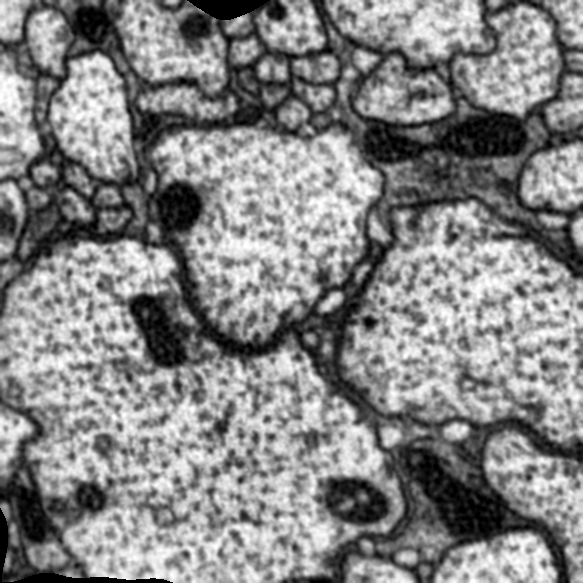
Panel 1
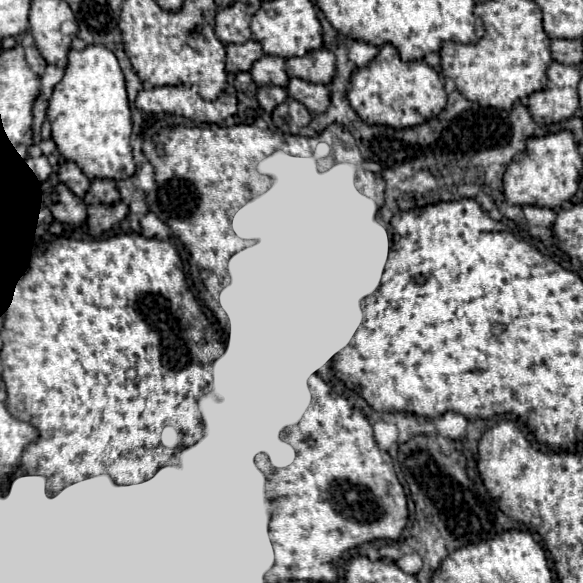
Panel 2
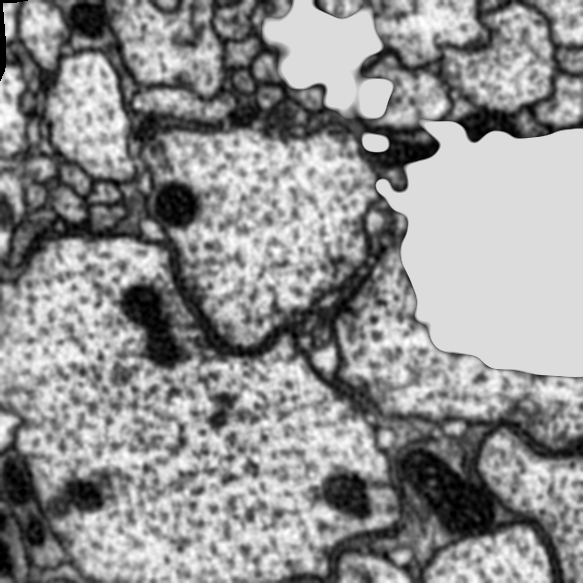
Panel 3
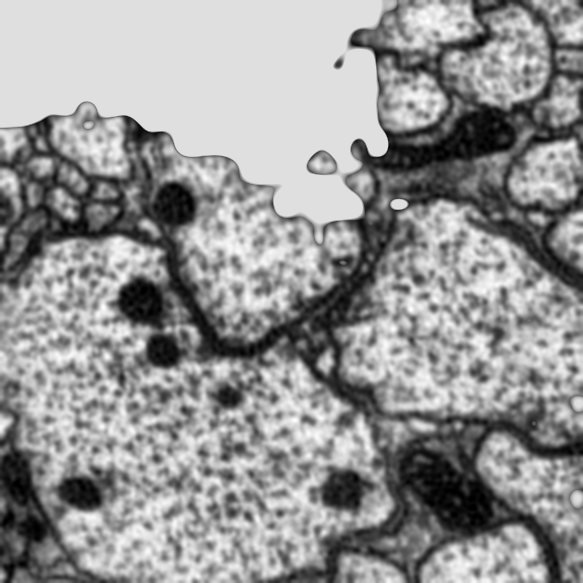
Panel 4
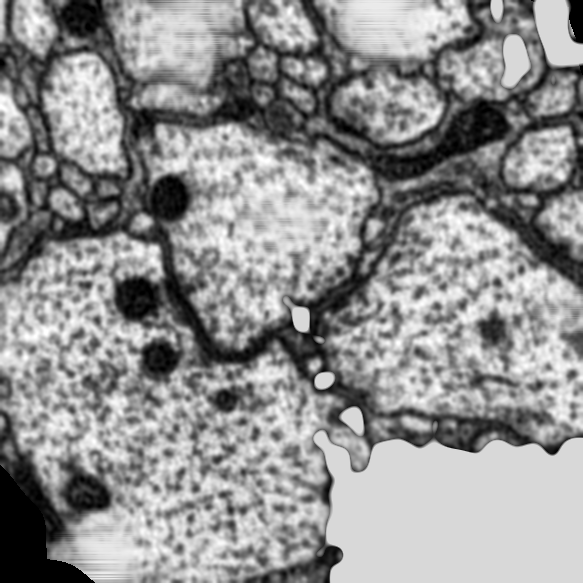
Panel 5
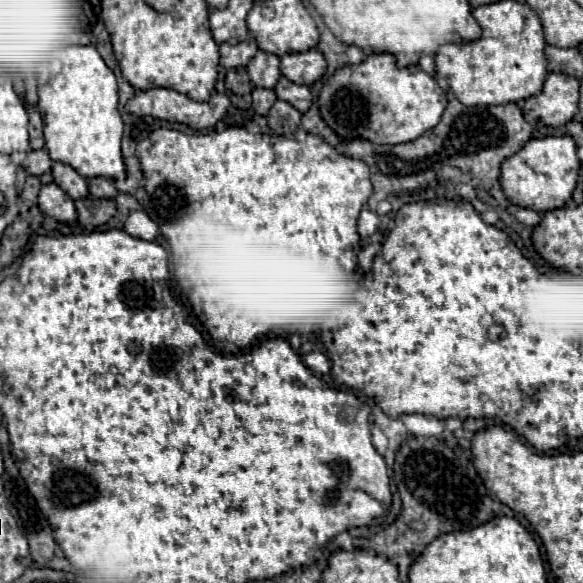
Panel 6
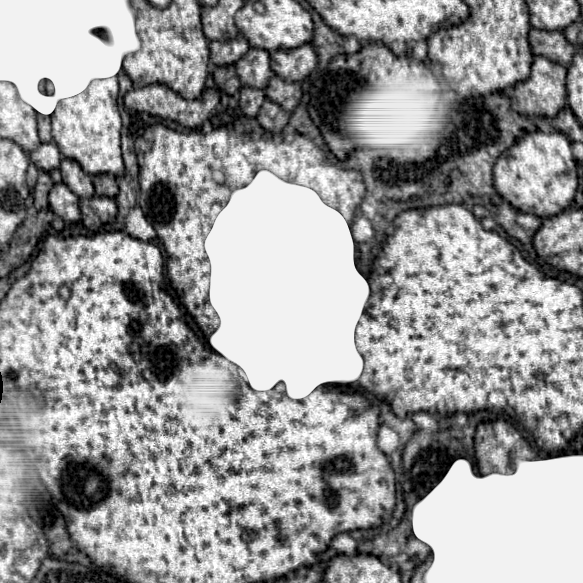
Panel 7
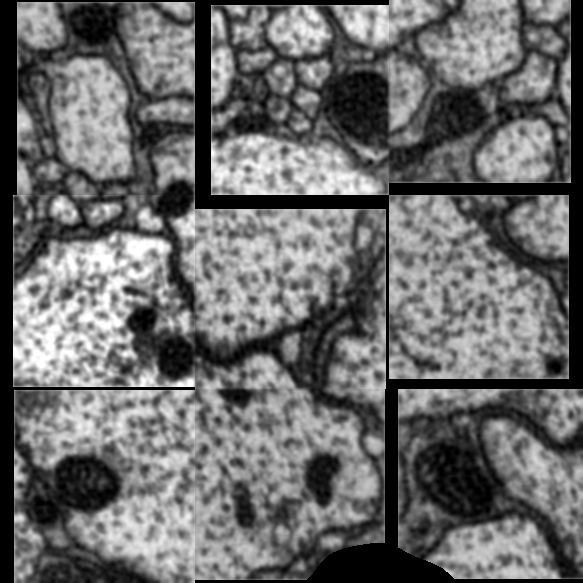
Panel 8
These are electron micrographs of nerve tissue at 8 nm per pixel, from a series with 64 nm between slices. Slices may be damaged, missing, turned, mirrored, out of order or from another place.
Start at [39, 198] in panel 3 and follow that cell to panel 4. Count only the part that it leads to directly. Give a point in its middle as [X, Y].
[34, 195]

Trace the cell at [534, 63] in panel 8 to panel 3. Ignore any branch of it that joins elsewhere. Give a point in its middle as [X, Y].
[567, 108]

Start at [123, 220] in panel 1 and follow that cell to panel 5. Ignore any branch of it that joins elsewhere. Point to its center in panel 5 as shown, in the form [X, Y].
[101, 214]

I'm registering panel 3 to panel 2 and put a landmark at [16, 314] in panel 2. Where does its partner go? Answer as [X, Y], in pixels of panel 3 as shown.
[11, 310]

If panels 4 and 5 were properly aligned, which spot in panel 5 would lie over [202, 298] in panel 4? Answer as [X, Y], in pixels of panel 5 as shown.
[198, 299]

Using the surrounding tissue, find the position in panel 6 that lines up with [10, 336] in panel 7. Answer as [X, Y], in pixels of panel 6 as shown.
[0, 334]

